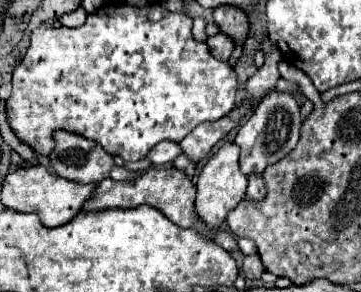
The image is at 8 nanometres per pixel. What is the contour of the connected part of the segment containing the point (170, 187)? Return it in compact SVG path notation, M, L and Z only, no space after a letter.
M151 167L149 171L139 177L139 181L113 181L113 179L103 179L97 187L95 193L83 203L83 211L101 211L101 209L135 209L145 205L157 207L159 211L165 213L175 225L187 229L193 227L197 217L193 211L193 201L195 201L195 185L191 183L189 177L185 177L183 171L175 167Z

